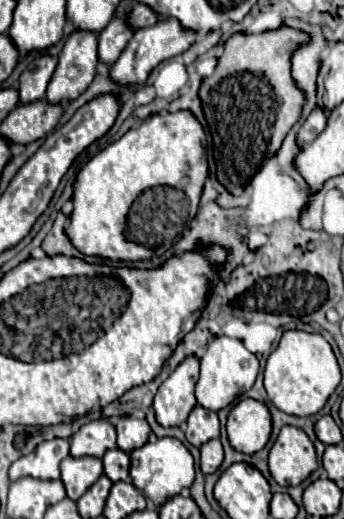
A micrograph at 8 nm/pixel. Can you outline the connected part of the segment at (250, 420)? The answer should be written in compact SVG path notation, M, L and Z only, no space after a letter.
M242 399L228 415L228 439L240 453L256 453L266 447L272 431L270 411L262 401Z

